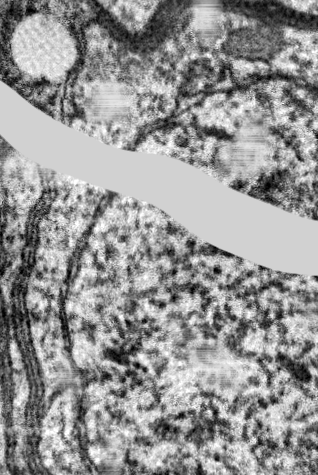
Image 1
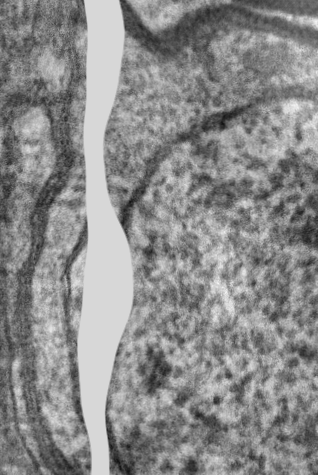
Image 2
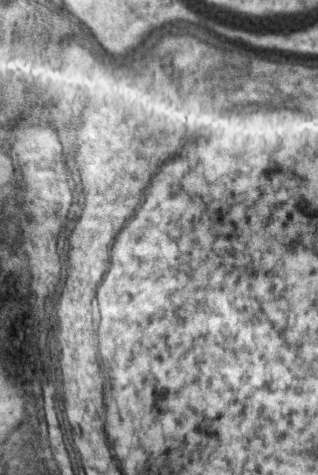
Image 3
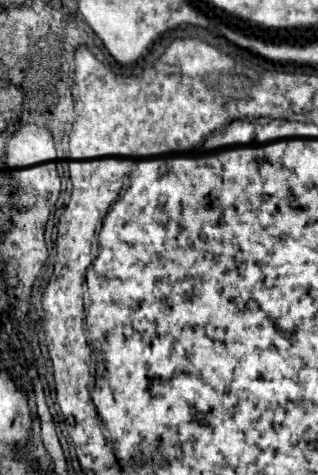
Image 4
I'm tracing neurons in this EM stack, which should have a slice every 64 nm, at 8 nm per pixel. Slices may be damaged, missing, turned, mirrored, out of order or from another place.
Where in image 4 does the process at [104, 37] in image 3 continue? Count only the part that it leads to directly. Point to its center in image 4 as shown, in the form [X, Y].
[127, 12]

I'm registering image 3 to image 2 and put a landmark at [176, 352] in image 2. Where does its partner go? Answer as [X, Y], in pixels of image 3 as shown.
[171, 373]

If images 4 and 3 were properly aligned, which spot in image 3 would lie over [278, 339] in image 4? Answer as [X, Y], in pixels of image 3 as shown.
[283, 350]

